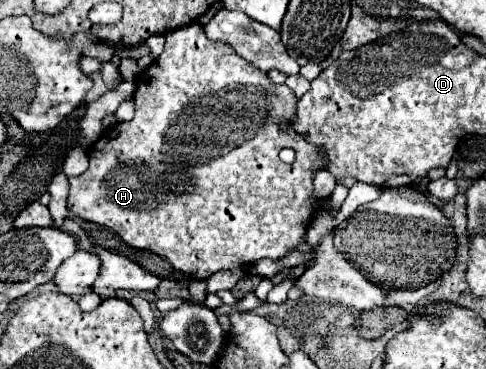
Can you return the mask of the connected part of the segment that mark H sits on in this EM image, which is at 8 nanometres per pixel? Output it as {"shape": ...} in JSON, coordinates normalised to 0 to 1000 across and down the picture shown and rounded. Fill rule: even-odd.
{"shape":[[[409,65],[377,70],[340,98],[340,136],[331,152],[319,157],[319,168],[290,195],[282,217],[282,244],[278,244],[278,320],[265,331],[245,331],[212,358],[212,369],[200,379],[183,417],[183,455],[163,472],[142,482],[146,515],[138,537],[138,564],[154,580],[167,585],[171,596],[200,602],[208,612],[220,612],[237,634],[249,640],[249,650],[274,672],[286,678],[307,678],[340,705],[348,715],[377,737],[389,743],[405,759],[426,759],[434,743],[451,732],[512,732],[529,705],[553,699],[553,705],[582,705],[595,694],[603,678],[615,678],[623,661],[623,645],[632,634],[632,612],[644,596],[648,575],[648,526],[644,526],[644,477],[652,461],[669,461],[673,423],[665,401],[652,401],[648,390],[636,390],[628,363],[615,363],[603,347],[603,320],[611,298],[611,260],[591,228],[562,228],[545,195],[533,184],[521,184],[508,163],[488,152],[471,119],[459,114],[438,114],[422,98],[418,76]],[[578,401],[603,401],[607,407],[607,439],[586,444],[574,428]]]}

